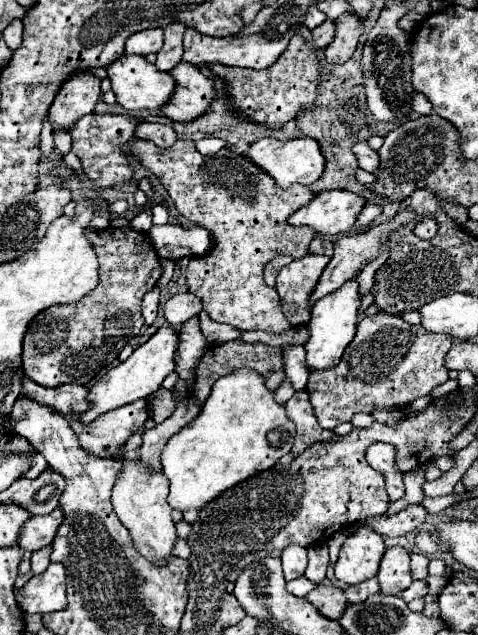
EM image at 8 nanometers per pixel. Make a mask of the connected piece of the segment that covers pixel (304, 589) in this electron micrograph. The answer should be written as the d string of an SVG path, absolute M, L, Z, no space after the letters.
M299 576L299 578L291 580L291 582L287 582L287 590L289 590L291 594L295 594L295 596L305 596L313 586L315 586L315 584L311 584L305 576Z

